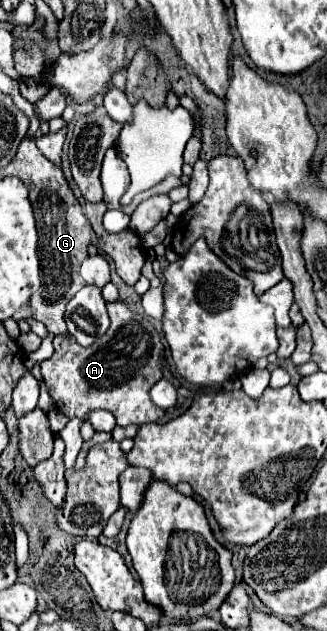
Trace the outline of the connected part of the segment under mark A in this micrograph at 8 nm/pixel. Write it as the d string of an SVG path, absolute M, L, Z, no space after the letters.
M122 301L108 303L108 315L110 329L90 347L80 347L72 337L56 335L52 339L54 355L40 361L42 379L50 397L68 419L78 417L86 421L92 411L104 409L116 417L116 425L120 427L160 421L164 411L148 395L150 387L162 379L158 363L164 357L164 345L160 335L146 317L136 315Z

